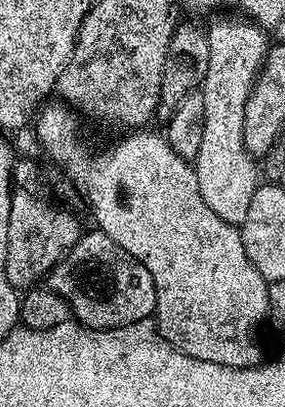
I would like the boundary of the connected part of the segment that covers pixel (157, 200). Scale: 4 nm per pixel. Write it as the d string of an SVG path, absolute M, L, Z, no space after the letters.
M48 102L39 109L36 120L36 136L48 156L72 179L72 184L88 199L92 207L95 227L105 232L126 254L130 254L154 278L156 287L155 323L166 342L170 342L182 354L198 358L202 362L218 362L218 366L255 368L265 359L260 345L260 323L268 318L269 281L254 270L254 262L246 258L246 246L242 246L237 225L222 222L202 199L198 190L195 167L182 159L163 135L152 130L132 130L117 144L105 152L94 152L80 137L77 115L64 103Z

